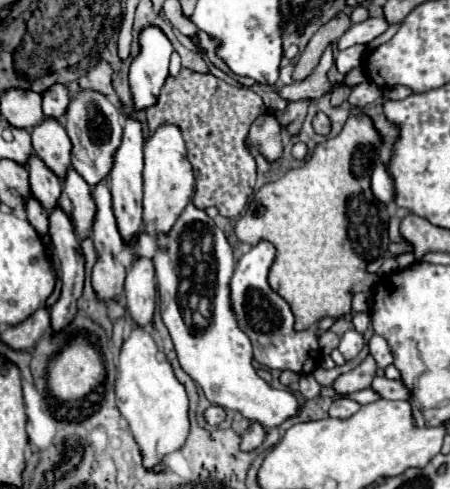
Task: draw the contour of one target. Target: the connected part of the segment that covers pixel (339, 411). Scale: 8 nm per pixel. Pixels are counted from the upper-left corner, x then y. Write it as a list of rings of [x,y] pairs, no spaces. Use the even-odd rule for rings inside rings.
[[[341,397],[341,399],[335,399],[333,405],[329,407],[329,417],[333,417],[333,419],[347,419],[357,409],[359,409],[359,403],[355,403],[355,401],[347,399],[347,397]]]

